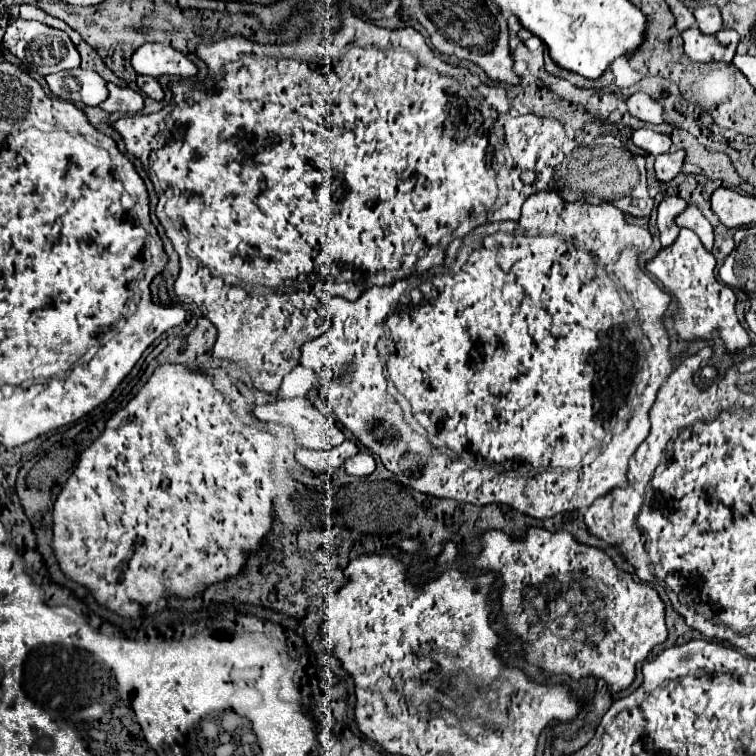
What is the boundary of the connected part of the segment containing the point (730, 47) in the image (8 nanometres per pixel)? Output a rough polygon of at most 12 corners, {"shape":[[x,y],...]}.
{"shape":[[682,31],[684,55],[694,63],[730,63],[738,33]]}

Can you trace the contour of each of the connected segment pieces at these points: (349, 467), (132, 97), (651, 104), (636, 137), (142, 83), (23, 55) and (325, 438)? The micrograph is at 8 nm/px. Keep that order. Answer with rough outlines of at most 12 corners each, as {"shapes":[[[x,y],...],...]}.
{"shapes":[[[360,451],[344,463],[344,471],[356,477],[370,475],[376,467],[368,451]],[[106,85],[110,97],[100,103],[108,113],[140,113],[144,97],[130,89]],[[646,93],[626,99],[628,113],[646,123],[664,123],[662,107]],[[648,127],[636,129],[632,141],[650,155],[670,149],[670,137]],[[138,75],[136,85],[150,99],[162,101],[164,91],[156,79]],[[16,19],[2,45],[40,75],[80,65],[64,31]],[[276,399],[254,407],[260,421],[286,425],[304,449],[344,441],[334,419],[308,399]]]}

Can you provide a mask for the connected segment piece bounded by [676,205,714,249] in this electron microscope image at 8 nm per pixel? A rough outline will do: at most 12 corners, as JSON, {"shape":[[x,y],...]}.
{"shape":[[694,205],[676,217],[692,229],[706,249],[714,245],[712,225]]}

